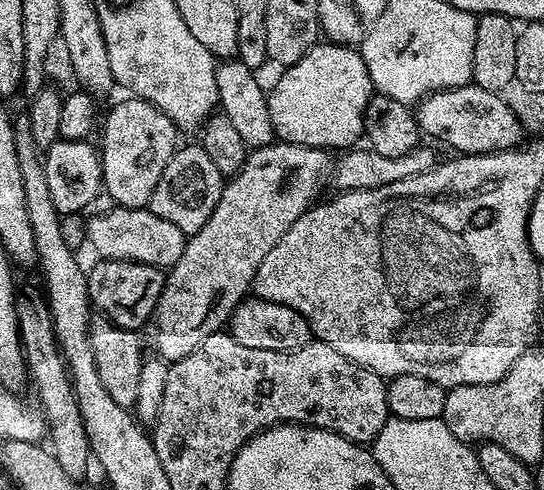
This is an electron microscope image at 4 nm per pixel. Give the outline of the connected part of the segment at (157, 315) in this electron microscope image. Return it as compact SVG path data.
M279 141L247 154L242 167L225 182L220 202L208 222L187 238L180 259L167 272L152 318L153 325L158 326L152 331L157 356L168 363L178 361L191 354L208 335L219 332L229 322L236 306L249 294L264 256L287 233L292 223L317 202L324 181L326 179L327 182L332 171L332 159L330 161L329 157L327 150Z

